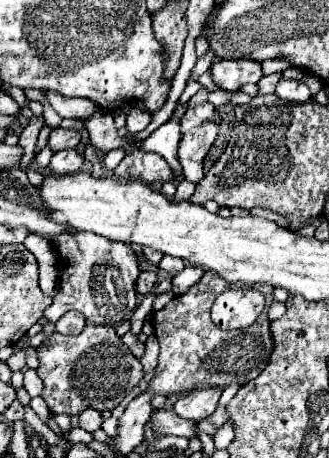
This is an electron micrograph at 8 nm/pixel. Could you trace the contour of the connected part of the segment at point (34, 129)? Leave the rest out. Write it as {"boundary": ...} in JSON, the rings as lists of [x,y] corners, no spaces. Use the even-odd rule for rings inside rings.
{"boundary":[[[32,118],[30,124],[22,130],[20,134],[20,140],[18,140],[18,146],[24,150],[22,158],[20,158],[20,168],[26,170],[32,160],[34,160],[34,154],[36,154],[36,144],[38,144],[38,132],[40,128],[44,126],[44,118]]]}

